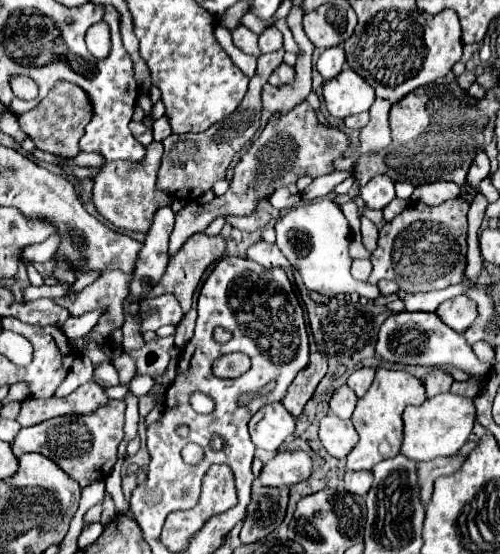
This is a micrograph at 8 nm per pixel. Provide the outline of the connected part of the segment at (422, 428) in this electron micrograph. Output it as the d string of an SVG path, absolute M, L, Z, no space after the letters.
M442 393L432 399L426 399L420 407L406 407L404 411L404 443L402 455L416 461L430 461L436 457L456 455L460 447L468 441L468 435L476 421L474 399L454 393Z

